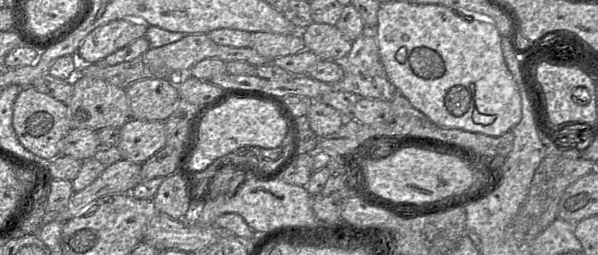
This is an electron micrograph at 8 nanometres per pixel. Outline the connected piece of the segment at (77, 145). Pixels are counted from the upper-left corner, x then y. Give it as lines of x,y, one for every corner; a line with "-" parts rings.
72,128
61,140
60,154
72,156
79,161
93,158
101,144
97,131
85,128

